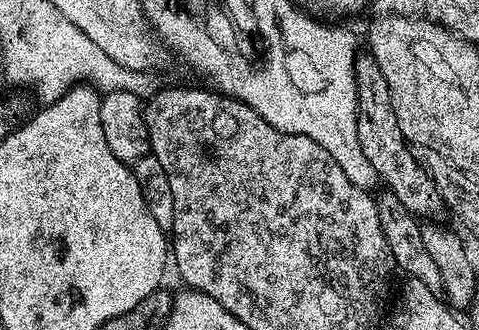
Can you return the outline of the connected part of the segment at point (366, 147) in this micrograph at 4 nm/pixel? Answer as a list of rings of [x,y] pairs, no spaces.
[[[370,51],[360,52],[356,56],[355,82],[357,83],[357,140],[361,143],[361,151],[365,151],[365,159],[369,159],[371,166],[379,172],[380,182],[394,193],[397,199],[401,199],[401,203],[405,203],[405,207],[413,216],[420,219],[438,218],[435,216],[445,209],[443,196],[437,191],[431,174],[415,157],[412,146],[404,139],[401,127],[397,123],[397,111],[393,111],[393,95],[389,95],[389,83],[385,80],[381,67],[377,67],[377,59],[373,59]]]

